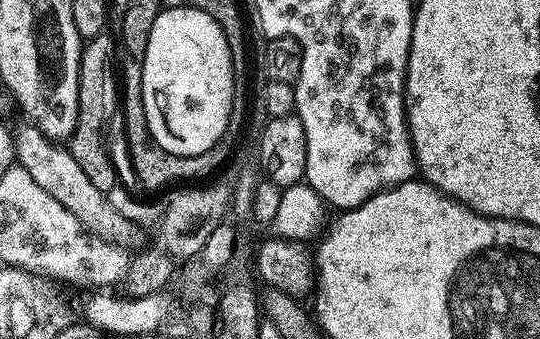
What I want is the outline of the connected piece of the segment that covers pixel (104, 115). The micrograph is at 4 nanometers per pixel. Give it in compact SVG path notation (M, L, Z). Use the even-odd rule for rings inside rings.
M104 31L100 33L98 36L89 37L82 45L82 57L80 58L80 70L78 71L78 117L76 118L76 126L74 127L74 132L72 135L68 137L68 149L72 154L73 158L76 158L76 163L84 170L84 175L96 186L97 190L100 190L104 193L111 192L114 187L118 184L118 175L116 174L116 170L114 169L114 163L112 162L112 158L110 157L110 149L106 143L106 133L108 131L108 125L110 120L114 115L119 111L118 108L118 96L120 100L120 80L117 80L114 77L114 44L116 48L116 40L110 37L111 33L109 31Z

